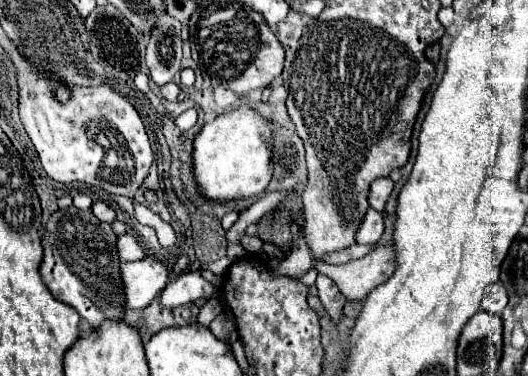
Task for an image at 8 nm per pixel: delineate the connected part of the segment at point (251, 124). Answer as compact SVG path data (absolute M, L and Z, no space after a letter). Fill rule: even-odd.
M246 105L204 123L192 143L192 171L200 195L208 203L228 203L264 193L272 179L270 133L268 121Z

